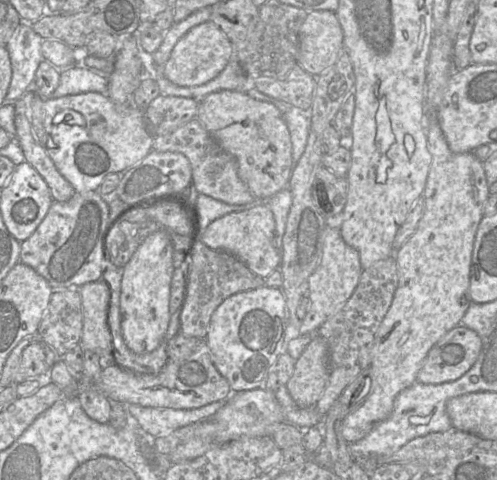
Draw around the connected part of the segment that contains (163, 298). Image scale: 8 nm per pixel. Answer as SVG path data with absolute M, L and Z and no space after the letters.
M161 230L148 235L123 267L121 331L127 347L136 354L155 350L164 339L171 317L169 301L173 271L171 239Z

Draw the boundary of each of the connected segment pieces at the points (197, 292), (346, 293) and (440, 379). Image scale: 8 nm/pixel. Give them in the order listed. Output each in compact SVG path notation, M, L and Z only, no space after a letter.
M199 239L192 245L186 293L179 317L180 330L186 336L205 339L211 316L229 296L264 286L264 278L254 274L242 261L229 252L216 251Z
M326 225L321 261L308 279L310 306L299 329L301 335L317 334L320 326L350 298L362 270L358 251L345 243L339 229Z
M459 324L430 349L416 382L441 384L459 379L474 365L481 349L479 335Z

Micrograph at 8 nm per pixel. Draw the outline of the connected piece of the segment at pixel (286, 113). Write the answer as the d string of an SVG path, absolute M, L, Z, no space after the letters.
M247 88L243 92L256 100L271 103L279 109L290 133L292 158L296 164L304 153L311 131L310 111L303 111L292 104L267 96L255 88Z

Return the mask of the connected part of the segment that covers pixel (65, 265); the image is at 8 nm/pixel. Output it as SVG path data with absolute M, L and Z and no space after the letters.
M98 190L76 192L67 201L53 201L32 235L21 242L20 261L43 276L53 289L80 287L102 279L108 222L109 207Z

